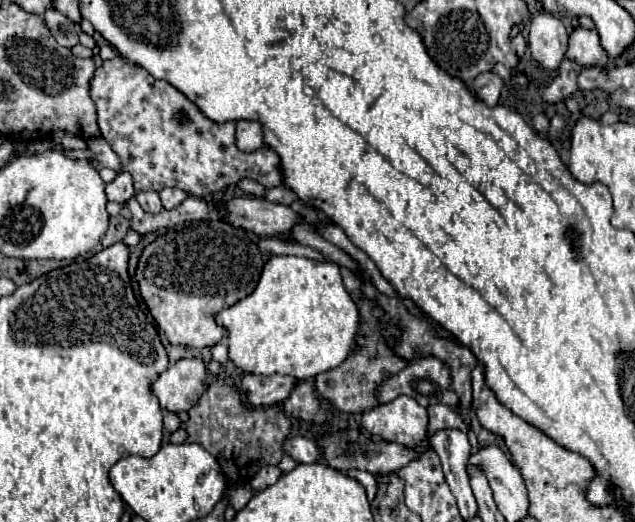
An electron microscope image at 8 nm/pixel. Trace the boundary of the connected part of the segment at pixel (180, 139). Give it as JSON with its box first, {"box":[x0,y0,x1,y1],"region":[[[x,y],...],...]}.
{"box":[90,56,282,198],"region":[[[116,56],[96,68],[90,96],[96,104],[102,138],[118,154],[122,170],[134,178],[136,192],[174,186],[186,194],[204,198],[240,178],[258,180],[272,188],[282,184],[278,156],[262,146],[256,152],[240,152],[234,144],[234,122],[216,124],[202,116],[182,92],[164,80],[156,80],[142,66]]]}

